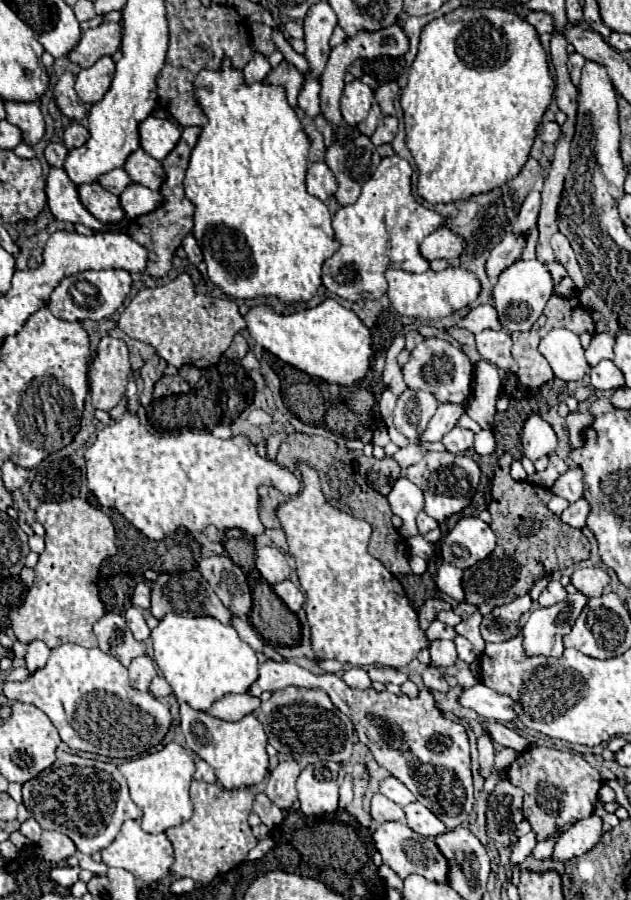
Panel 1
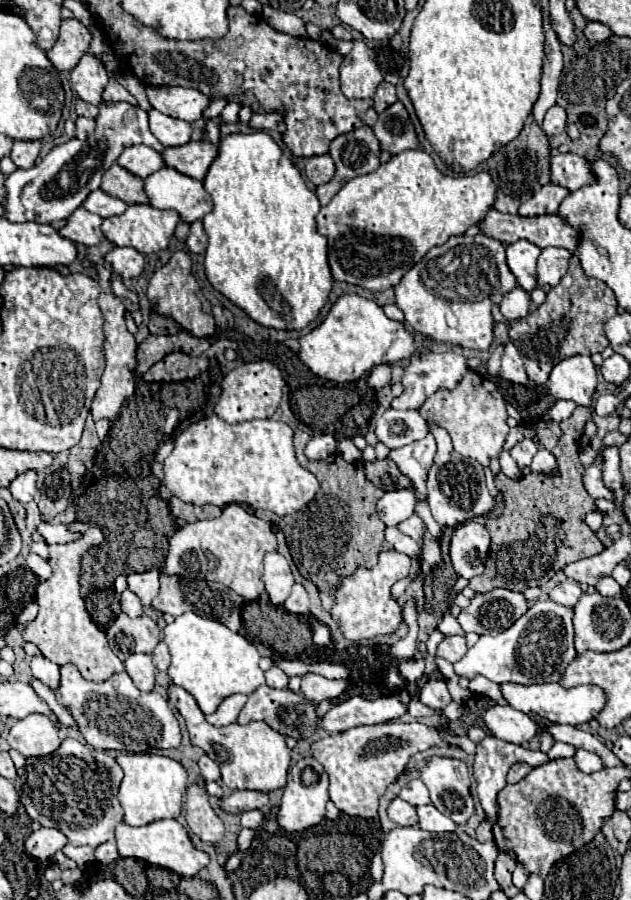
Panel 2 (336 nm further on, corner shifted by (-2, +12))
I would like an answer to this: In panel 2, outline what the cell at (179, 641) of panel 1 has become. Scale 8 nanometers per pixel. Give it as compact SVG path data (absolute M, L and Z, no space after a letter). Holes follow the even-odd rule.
M192 611L182 613L174 623L164 627L164 641L172 655L168 669L172 683L186 689L196 699L204 715L214 713L226 697L234 693L250 695L266 683L264 671L258 667L260 653L256 647L214 619L200 617Z

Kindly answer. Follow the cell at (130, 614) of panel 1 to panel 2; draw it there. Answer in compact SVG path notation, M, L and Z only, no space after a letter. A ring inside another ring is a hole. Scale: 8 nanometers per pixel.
M124 589L124 591L122 591L122 595L120 595L120 607L122 607L122 611L124 611L126 615L130 615L130 617L142 615L142 605L140 605L138 597L136 597L130 589Z

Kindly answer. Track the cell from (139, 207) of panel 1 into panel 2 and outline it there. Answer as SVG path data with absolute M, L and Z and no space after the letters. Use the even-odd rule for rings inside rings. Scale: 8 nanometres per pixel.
M162 167L146 179L146 195L156 209L174 209L186 223L202 219L212 209L204 183L172 167Z

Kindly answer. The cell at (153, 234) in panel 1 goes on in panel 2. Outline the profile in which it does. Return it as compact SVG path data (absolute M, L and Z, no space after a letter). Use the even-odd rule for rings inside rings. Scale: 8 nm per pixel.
M210 119L210 121L206 121L204 139L210 141L210 143L218 143L218 141L220 141L220 121L218 121L218 119Z

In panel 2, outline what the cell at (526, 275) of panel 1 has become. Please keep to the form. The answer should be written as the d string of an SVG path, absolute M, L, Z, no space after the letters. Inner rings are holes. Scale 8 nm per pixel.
M522 239L506 247L508 267L516 275L518 285L528 293L536 289L536 261L540 257L540 247Z

